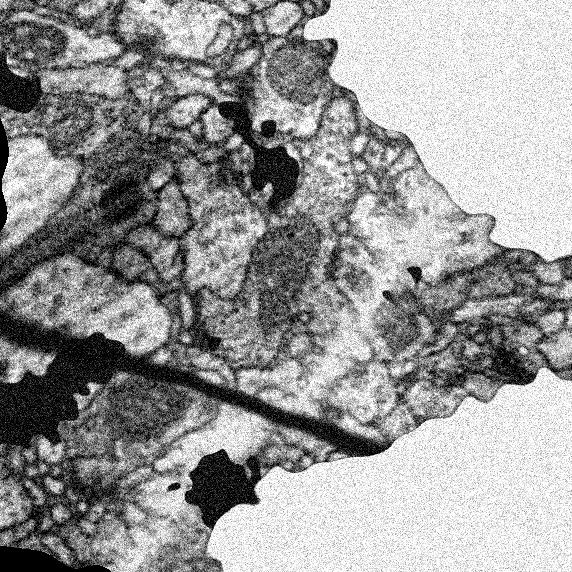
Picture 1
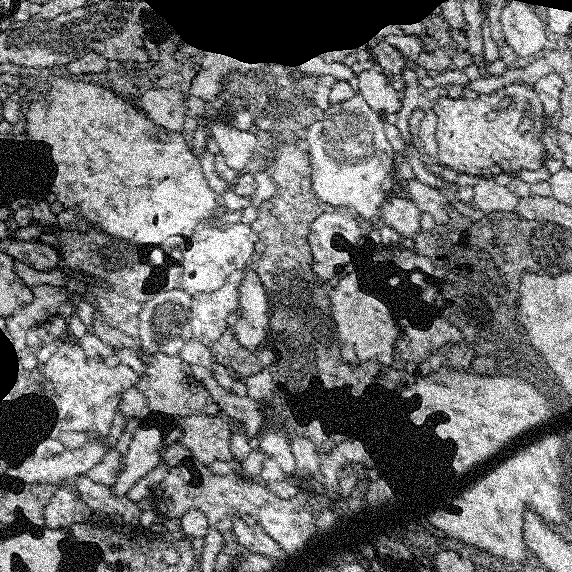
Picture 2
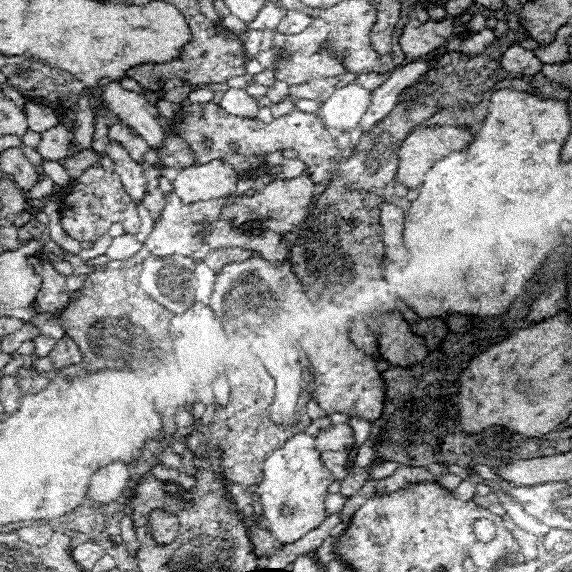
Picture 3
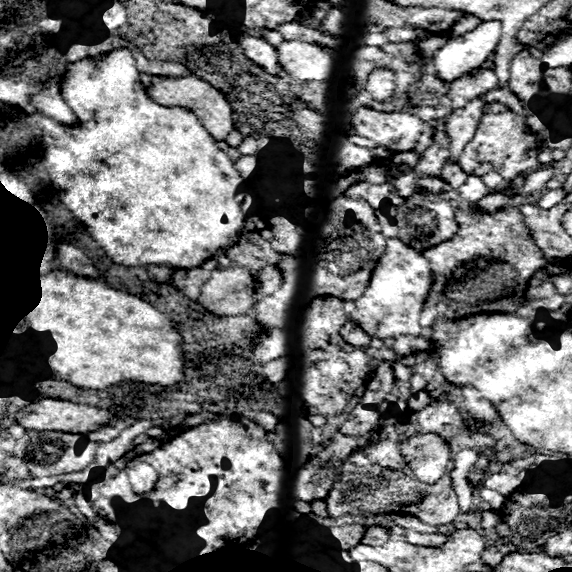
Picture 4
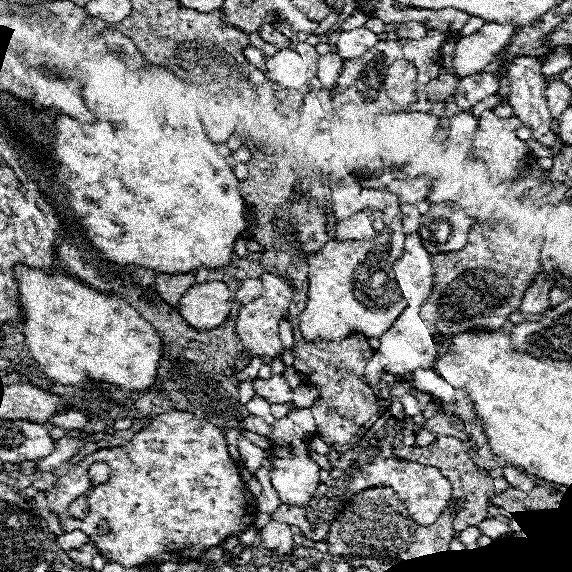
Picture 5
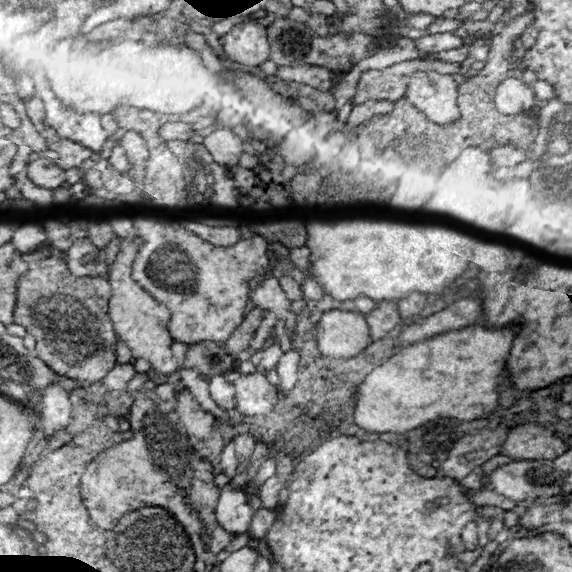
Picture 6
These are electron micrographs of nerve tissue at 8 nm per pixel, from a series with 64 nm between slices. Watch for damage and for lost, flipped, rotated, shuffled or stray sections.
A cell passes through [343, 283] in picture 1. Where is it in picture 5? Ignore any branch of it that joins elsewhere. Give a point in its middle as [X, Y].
[411, 219]

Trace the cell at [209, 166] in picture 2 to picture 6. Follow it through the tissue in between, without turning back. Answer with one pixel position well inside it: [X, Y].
[136, 317]

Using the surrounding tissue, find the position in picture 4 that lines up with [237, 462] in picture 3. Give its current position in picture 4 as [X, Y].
[339, 395]

